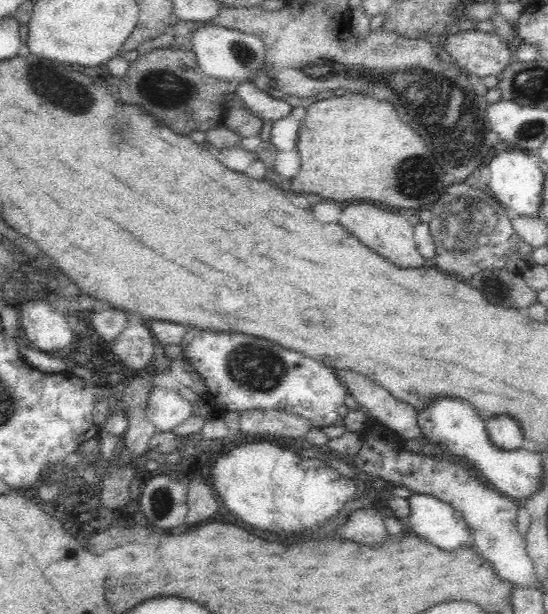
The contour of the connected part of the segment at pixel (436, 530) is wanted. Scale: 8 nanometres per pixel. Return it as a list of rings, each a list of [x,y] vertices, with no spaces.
[[[414,492],[408,497],[410,514],[405,520],[409,532],[415,533],[427,542],[437,545],[443,551],[455,551],[461,548],[471,548],[472,535],[469,525],[464,520],[462,513],[455,511],[453,506],[446,501],[441,501],[437,497],[426,493]]]

